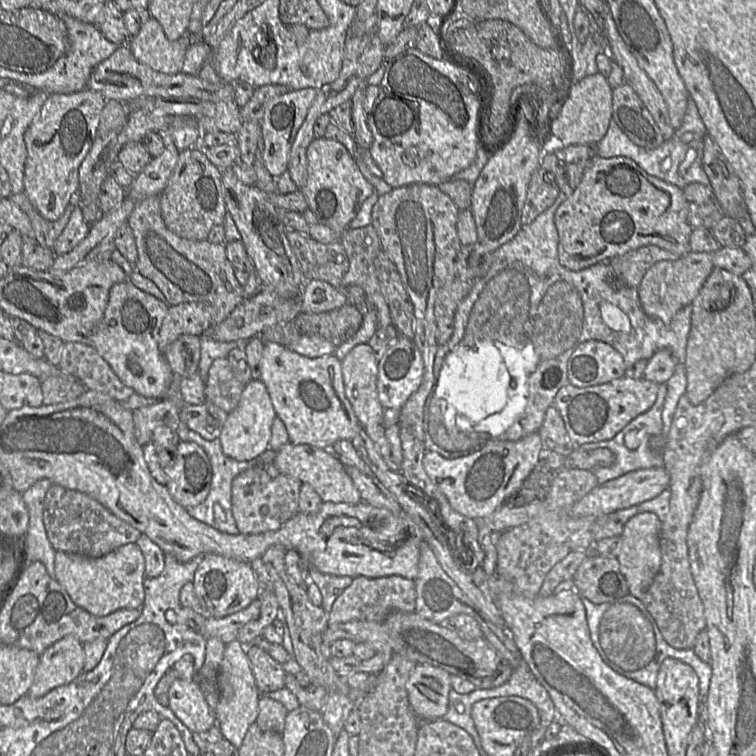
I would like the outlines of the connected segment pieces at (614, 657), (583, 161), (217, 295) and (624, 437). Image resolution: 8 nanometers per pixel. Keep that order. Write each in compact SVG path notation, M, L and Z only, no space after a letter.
M629 594L618 600L602 604L596 604L586 598L582 598L582 600L586 610L591 640L603 661L609 667L625 677L633 679L651 689L655 689L658 671L662 662L666 658L676 658L690 665L695 670L699 678L699 695L701 697L701 702L705 699L709 691L712 676L711 665L701 660L693 649L677 649L669 645L664 640L655 620L640 599Z
M573 145L555 152L565 168L567 183L573 189L580 184L585 168L594 156L593 146L595 145Z
M151 196L139 201L130 214L127 224L130 226L137 247L136 269L156 284L170 306L184 303L201 303L209 307L212 326L225 320L244 300L243 286L235 277L235 271L227 258L225 244L214 244L206 240L190 240L169 230L161 215L160 196Z
M665 383L660 384L658 396L654 405L646 412L640 414L630 421L617 435L610 440L592 442L582 444L576 447L575 450L589 452L598 448L607 448L615 455L614 463L609 467L596 467L593 472L597 477L599 485L602 485L610 480L619 478L629 472L648 469L652 467L663 467L664 458L663 451L655 451L649 446L649 438L652 435L663 434L662 410L667 395L667 386Z

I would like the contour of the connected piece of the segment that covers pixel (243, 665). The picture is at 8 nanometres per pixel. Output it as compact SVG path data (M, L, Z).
M234 640L226 645L217 677L217 685L220 690L220 699L215 709L216 725L223 738L239 748L249 727L257 719L261 697L247 656L247 649L240 641Z

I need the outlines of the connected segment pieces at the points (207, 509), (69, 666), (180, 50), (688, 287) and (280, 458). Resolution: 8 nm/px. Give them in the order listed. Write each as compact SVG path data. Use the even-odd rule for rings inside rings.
M183 424L178 427L178 436L181 441L194 442L202 447L209 457L212 466L212 483L207 498L197 506L185 507L188 513L197 520L208 524L221 532L232 535L239 534L240 531L232 513L232 482L241 472L257 464L258 460L237 461L224 454L219 439L206 440L200 434L188 429Z
M67 635L40 656L28 695L39 698L51 690L71 683L84 672L83 643Z
M150 17L139 33L131 37L128 47L137 61L152 70L176 74L182 71L187 49L192 42L193 37L189 34L169 41L160 23Z
M689 251L676 260L655 263L637 288L644 313L669 322L681 309L692 304L713 269L713 253L706 252Z
M287 443L276 451L273 465L281 474L296 478L302 484L309 484L319 494L323 502L358 504L362 502L360 493L344 464L331 451L307 444Z

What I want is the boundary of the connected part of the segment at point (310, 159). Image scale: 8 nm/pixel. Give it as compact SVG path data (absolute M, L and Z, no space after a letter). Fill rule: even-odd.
M324 137L315 138L307 149L307 172L306 184L297 190L304 195L320 224L343 234L364 201L373 194L373 185L365 179L345 146Z

